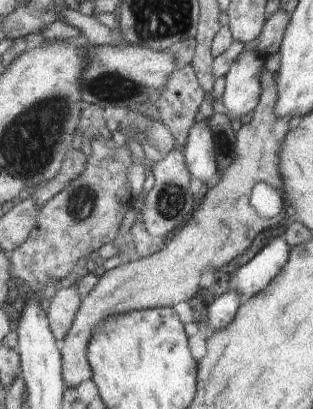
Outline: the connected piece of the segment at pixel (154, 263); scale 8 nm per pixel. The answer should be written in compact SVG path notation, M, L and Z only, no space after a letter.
M264 69L261 75L261 95L252 120L238 130L234 162L226 168L218 184L208 190L204 202L193 212L191 220L178 228L172 238L164 241L162 248L153 255L106 271L97 280L96 286L82 298L70 330L59 343L62 376L68 384L66 389L77 388L84 380L93 378L86 349L95 326L101 320L116 313L138 309L185 308L187 300L198 292L200 276L206 266L213 266L216 270L240 256L264 228L286 222L284 215L272 219L262 218L249 204L254 185L259 182L275 188L282 196L285 194L279 172L278 151L292 118L275 113L277 100L277 76Z

